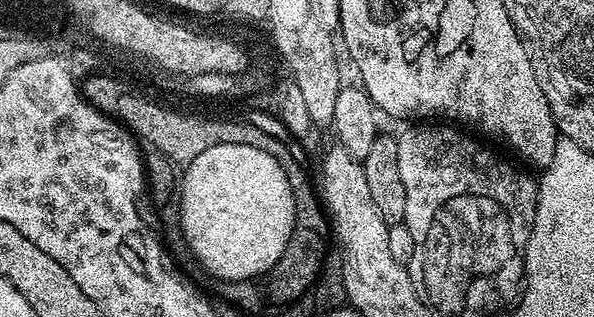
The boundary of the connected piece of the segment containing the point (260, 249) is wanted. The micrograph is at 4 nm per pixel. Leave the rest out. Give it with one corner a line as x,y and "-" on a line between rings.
211,142
209,146
203,146
197,152
182,178
180,204
183,235
205,274
228,282
255,279
280,261
294,228
294,198
288,177
276,157
268,157
268,153
252,149
252,145

